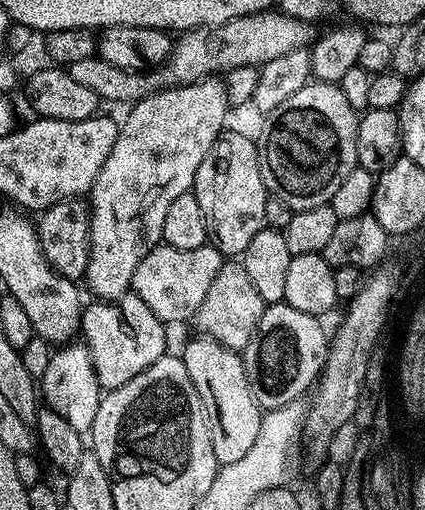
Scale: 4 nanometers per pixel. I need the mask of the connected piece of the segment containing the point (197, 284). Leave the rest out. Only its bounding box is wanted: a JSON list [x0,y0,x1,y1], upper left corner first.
[130,244,224,324]

